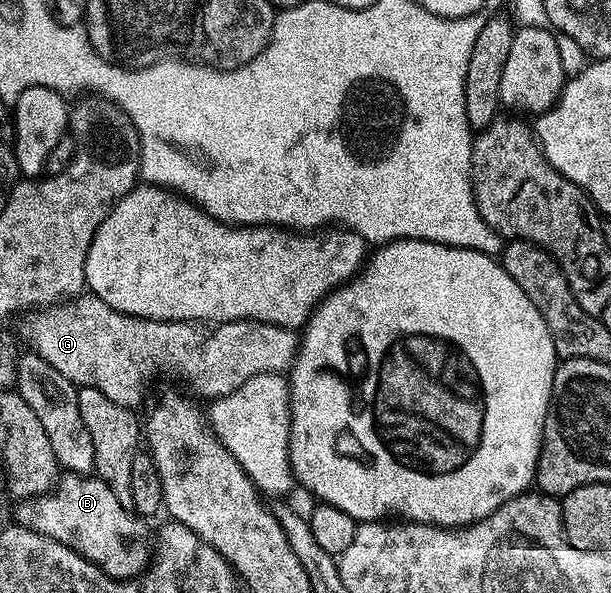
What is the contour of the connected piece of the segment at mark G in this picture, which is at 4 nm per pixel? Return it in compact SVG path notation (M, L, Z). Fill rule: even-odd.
M93 293L75 295L74 298L56 303L52 307L35 309L22 321L22 335L30 342L29 350L44 357L44 361L48 361L48 365L52 365L56 373L68 377L68 381L77 388L100 389L100 393L116 401L116 405L131 409L138 409L141 405L142 398L146 395L146 386L153 375L171 375L172 378L187 383L195 391L195 396L203 395L206 401L223 399L240 389L240 385L244 385L244 381L252 377L289 372L298 356L300 342L297 330L277 327L271 323L255 323L253 319L211 325L201 321L165 323L132 317L112 309L100 296Z

